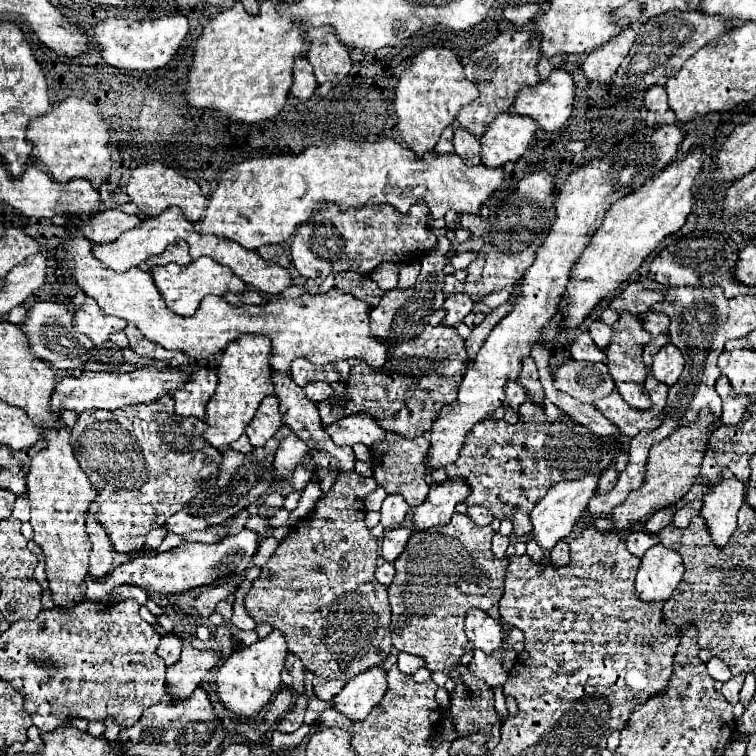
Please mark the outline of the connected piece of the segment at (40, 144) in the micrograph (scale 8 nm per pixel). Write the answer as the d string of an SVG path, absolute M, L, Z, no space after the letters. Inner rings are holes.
M67 98L45 116L31 120L27 138L33 142L47 174L57 182L87 178L95 184L95 188L99 188L111 172L113 160L109 144L113 144L113 124L107 120L97 120L95 106L85 98Z

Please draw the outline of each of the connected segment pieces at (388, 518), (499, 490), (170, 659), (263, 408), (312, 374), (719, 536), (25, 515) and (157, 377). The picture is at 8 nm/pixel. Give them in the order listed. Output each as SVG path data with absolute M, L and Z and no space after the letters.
M387 494L387 498L383 500L383 506L381 506L381 524L383 524L387 530L399 526L399 524L403 522L407 510L409 510L409 506L407 506L407 502L403 500L403 496Z
M529 398L519 408L519 422L509 426L505 420L483 420L467 434L457 462L445 468L431 468L429 478L437 484L445 480L465 480L471 488L467 506L483 506L497 520L509 520L515 536L533 532L529 514L547 490L563 480L575 480L587 472L605 472L611 464L611 446L575 422L549 422L543 408Z
M165 634L161 636L161 644L157 648L157 654L165 660L167 666L175 664L179 660L179 654L181 654L181 640L173 634Z
M267 396L259 408L255 418L245 428L251 446L263 446L279 428L283 426L283 416L279 412L277 396Z
M297 358L291 362L291 378L295 384L303 386L311 380L327 380L327 382L337 382L339 372L335 370L335 364L325 364L317 366L309 358Z
M725 472L723 480L709 486L709 494L703 498L701 516L709 528L711 540L717 548L723 548L737 526L737 512L745 500L745 484Z
M26 493L17 497L17 502L15 502L15 508L13 508L13 516L15 516L15 518L19 518L21 522L29 521L30 503Z
M145 366L127 374L117 374L117 372L83 372L81 376L65 376L53 392L53 400L51 400L51 408L55 412L61 412L65 408L75 410L77 414L89 410L89 408L107 408L107 410L115 410L127 404L149 404L155 400L161 400L165 394L173 394L175 390L181 390L187 386L187 382L191 380L191 374L181 370L181 368L163 368L157 370L153 366Z

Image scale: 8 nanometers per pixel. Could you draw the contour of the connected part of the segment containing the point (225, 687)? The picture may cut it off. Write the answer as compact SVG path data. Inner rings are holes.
M279 630L269 632L265 638L259 638L251 646L243 646L235 650L217 672L217 694L219 700L235 712L237 716L231 718L253 718L267 702L269 698L279 690L281 684L281 670L287 656L287 644L285 636Z

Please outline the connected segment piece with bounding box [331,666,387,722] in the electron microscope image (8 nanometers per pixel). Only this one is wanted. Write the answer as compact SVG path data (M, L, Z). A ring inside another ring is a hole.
M375 666L349 680L343 686L343 690L331 700L331 708L335 708L345 718L357 722L363 720L375 704L379 704L385 690L385 672L379 666Z

